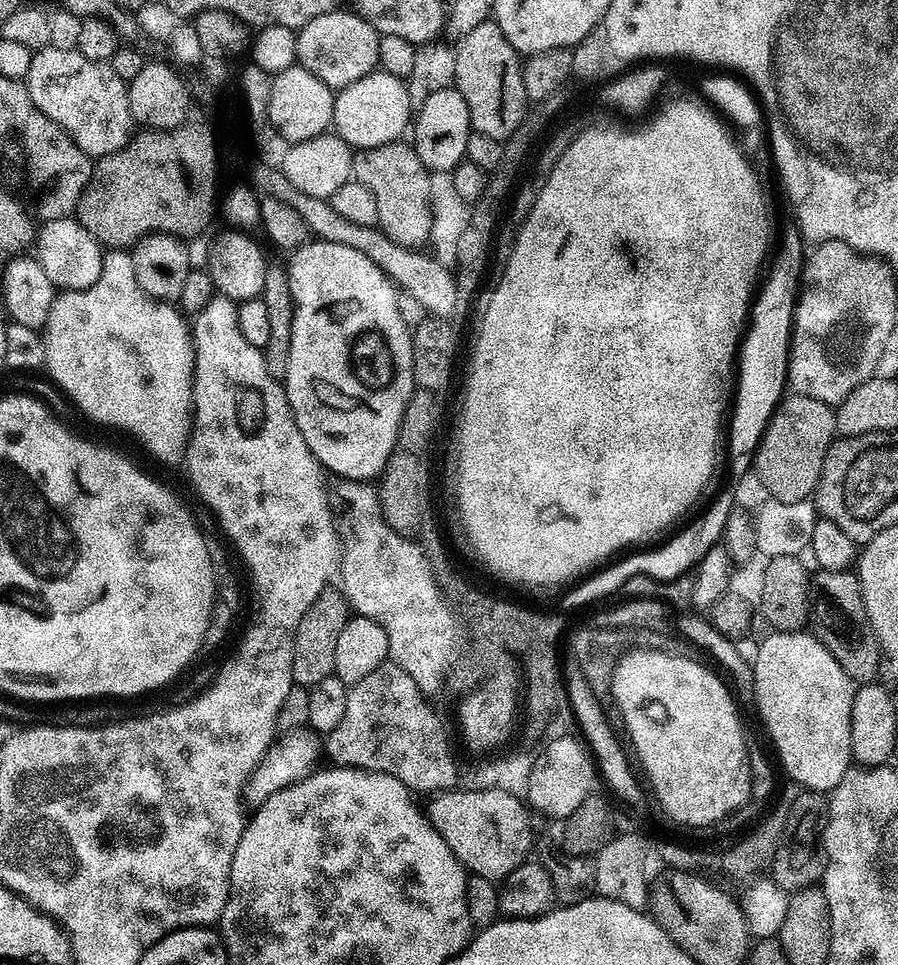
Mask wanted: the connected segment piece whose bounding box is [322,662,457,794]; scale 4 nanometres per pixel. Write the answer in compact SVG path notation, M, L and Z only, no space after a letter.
M385 662L382 666L378 666L378 670L374 670L374 674L366 674L366 678L362 678L362 682L351 685L348 689L348 697L346 698L346 714L342 718L342 722L338 722L338 726L334 726L332 732L327 733L326 739L322 744L323 751L326 753L333 765L337 768L361 768L364 772L381 772L382 774L390 774L390 778L398 778L398 782L402 782L414 794L420 792L432 792L431 794L439 794L453 789L457 783L453 779L452 761L448 757L448 748L445 747L444 736L440 731L440 724L433 719L432 713L428 712L428 708L424 707L423 701L417 695L416 687L412 685L412 680L406 676L404 672L397 671L397 668L389 668Z

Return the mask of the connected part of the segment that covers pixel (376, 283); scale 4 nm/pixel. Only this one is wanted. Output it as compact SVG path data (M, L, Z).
M323 242L322 250L324 250L324 260L292 260L287 261L286 264L290 294L296 309L290 334L290 358L282 381L284 393L296 419L298 430L302 430L302 438L306 438L306 446L310 446L310 450L314 454L314 458L319 460L321 468L327 470L331 475L333 472L333 477L336 478L372 482L383 472L388 457L397 451L396 439L402 422L402 414L418 387L414 378L412 328L406 322L402 322L402 314L398 314L397 285L389 280L388 275L381 268L374 266L374 262L370 262L370 258L366 258L366 254L362 254L350 246L342 246L334 242Z

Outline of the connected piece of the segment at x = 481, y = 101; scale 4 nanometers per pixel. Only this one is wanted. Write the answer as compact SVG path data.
M495 19L484 20L470 34L459 37L454 51L454 86L466 98L470 110L472 127L479 128L480 133L488 132L490 138L505 141L514 134L516 127L524 121L530 103L526 86L522 86L522 56L502 34Z

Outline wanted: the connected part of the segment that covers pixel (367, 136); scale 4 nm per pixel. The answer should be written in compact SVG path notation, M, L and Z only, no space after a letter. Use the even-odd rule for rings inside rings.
M381 70L366 74L366 78L358 78L358 82L350 82L350 86L335 93L335 98L332 128L335 135L341 136L356 150L399 141L414 116L407 83Z

